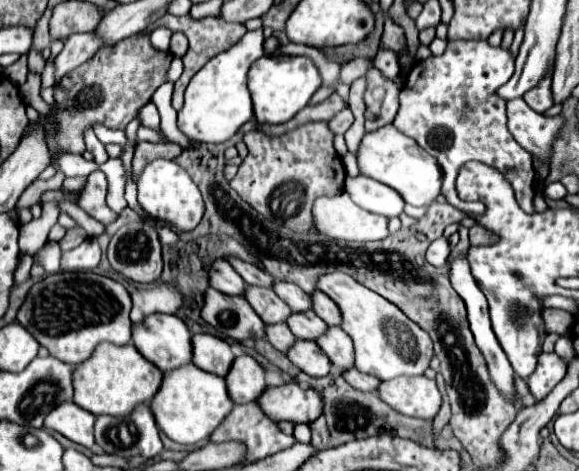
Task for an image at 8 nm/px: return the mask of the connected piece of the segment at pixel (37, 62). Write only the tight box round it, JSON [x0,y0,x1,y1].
[27,48,45,72]

